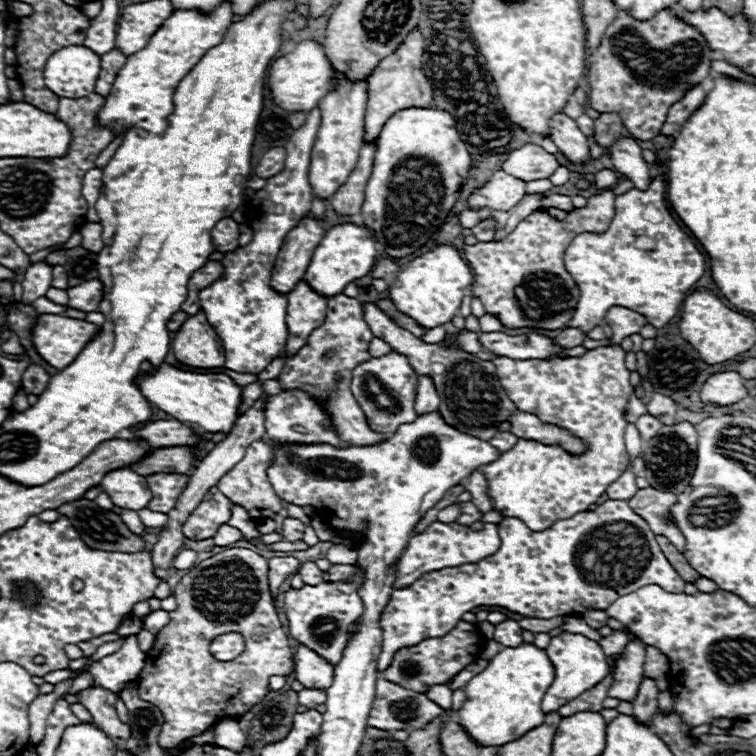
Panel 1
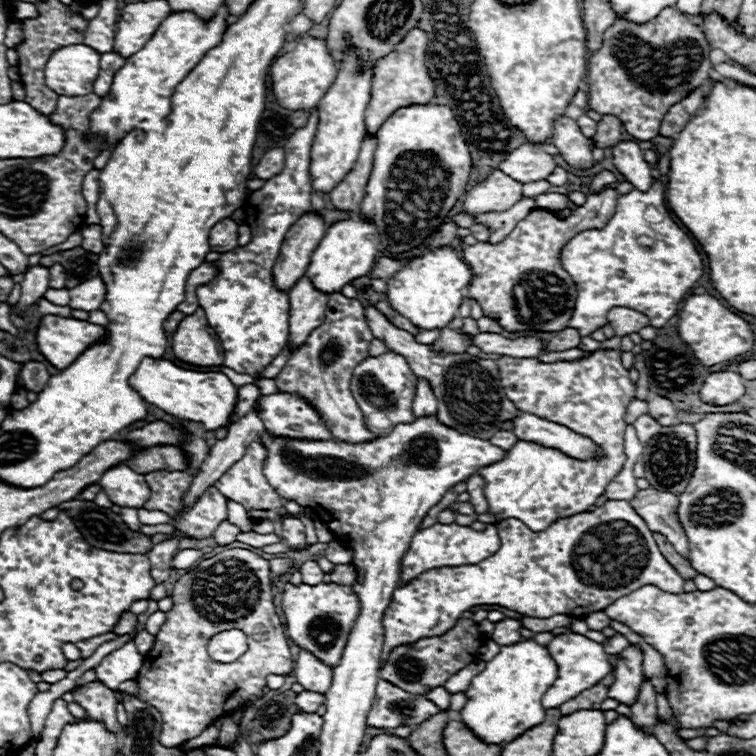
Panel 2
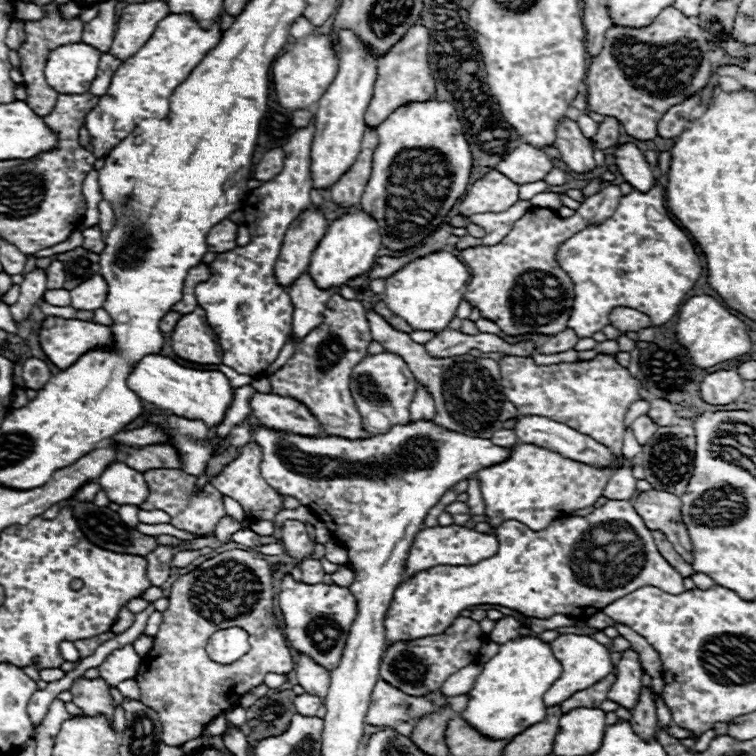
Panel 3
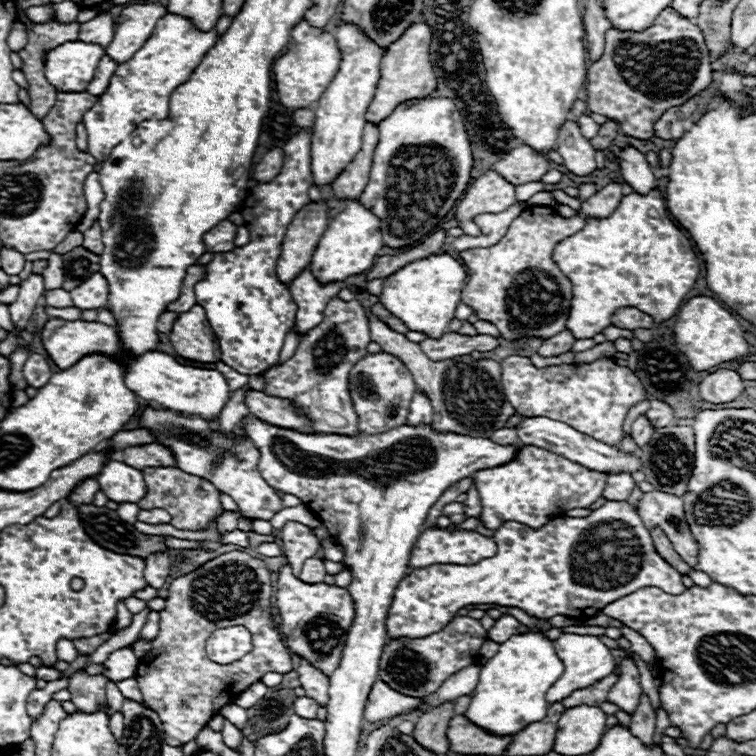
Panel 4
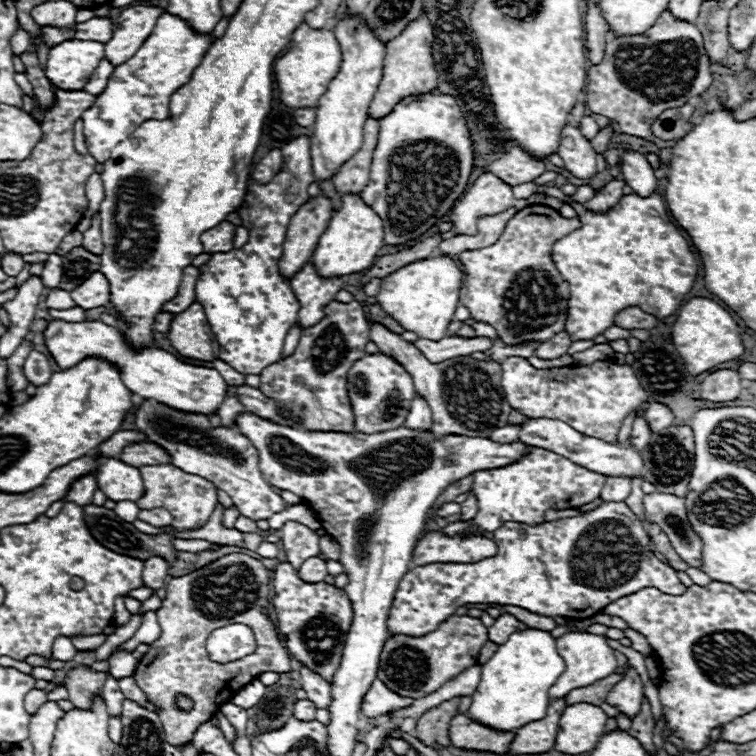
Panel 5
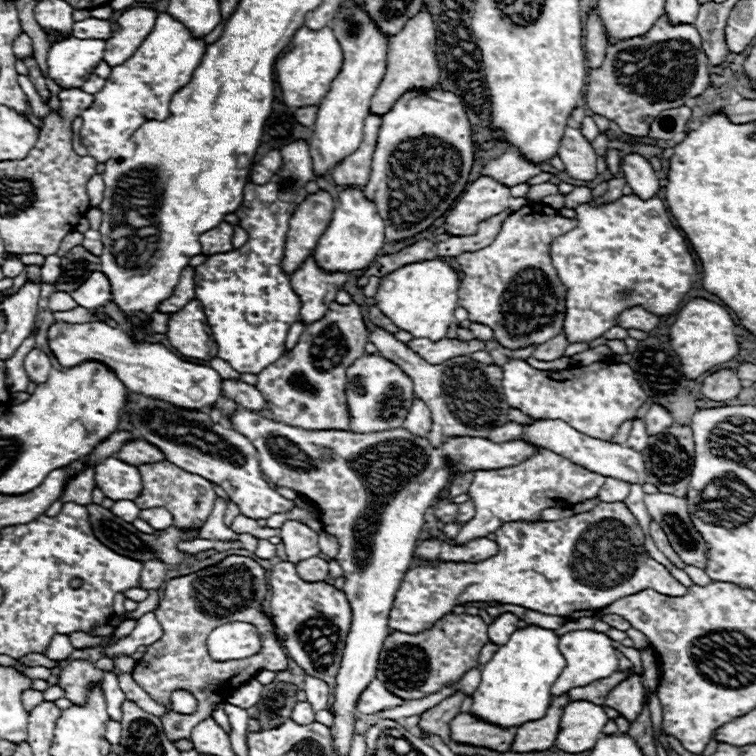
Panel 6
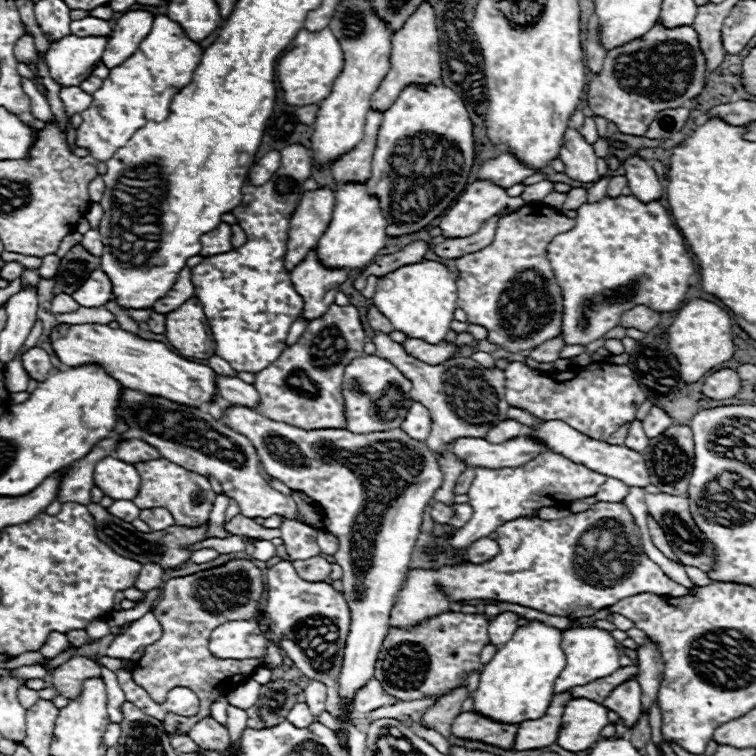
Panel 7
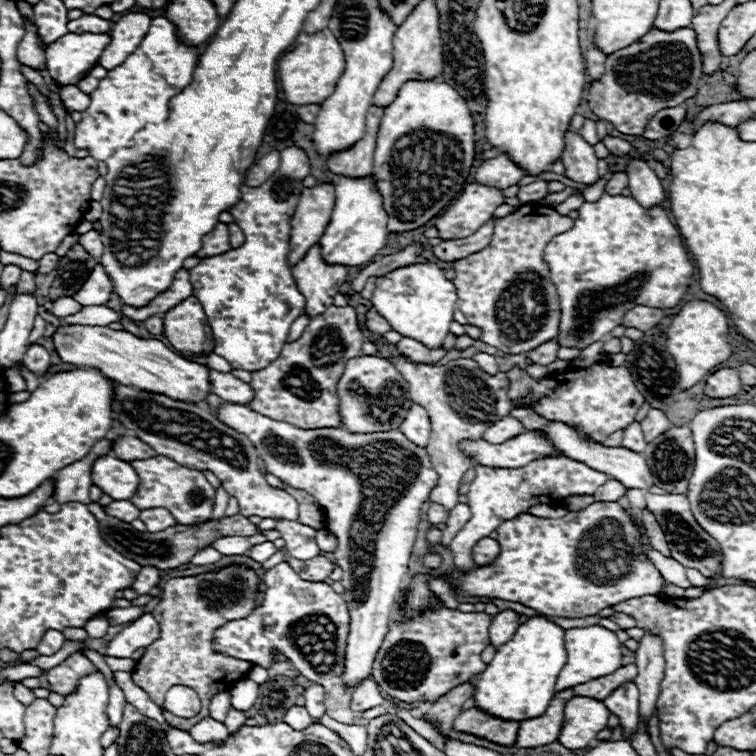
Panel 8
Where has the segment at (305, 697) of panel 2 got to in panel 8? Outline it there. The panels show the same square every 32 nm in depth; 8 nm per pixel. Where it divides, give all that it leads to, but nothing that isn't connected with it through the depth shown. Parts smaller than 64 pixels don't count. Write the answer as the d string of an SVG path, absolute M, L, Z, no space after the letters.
M294 706L294 708L290 708L290 710L286 712L284 722L288 722L290 726L294 726L294 728L298 728L298 730L304 730L306 726L314 724L314 718L308 714L308 710L306 710L304 706Z

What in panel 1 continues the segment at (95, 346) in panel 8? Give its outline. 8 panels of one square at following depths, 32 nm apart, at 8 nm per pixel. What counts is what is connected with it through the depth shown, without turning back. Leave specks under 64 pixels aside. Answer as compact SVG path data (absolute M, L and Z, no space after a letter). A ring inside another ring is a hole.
M40 314L32 328L32 344L52 368L60 370L74 362L96 332L98 326L86 320ZM162 364L162 368L154 376L144 378L140 386L150 404L154 404L156 408L164 410L180 422L194 426L198 424L204 432L230 434L232 426L240 418L242 388L234 384L234 380L226 374L192 374Z

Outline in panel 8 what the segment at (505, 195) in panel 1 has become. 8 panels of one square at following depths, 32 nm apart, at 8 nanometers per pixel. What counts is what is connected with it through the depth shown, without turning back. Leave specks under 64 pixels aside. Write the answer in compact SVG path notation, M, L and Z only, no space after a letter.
M466 184L462 194L438 216L434 218L434 226L438 228L440 238L466 238L474 234L498 206L509 204L515 208L522 205L517 197L504 198L502 190L484 186L484 184Z

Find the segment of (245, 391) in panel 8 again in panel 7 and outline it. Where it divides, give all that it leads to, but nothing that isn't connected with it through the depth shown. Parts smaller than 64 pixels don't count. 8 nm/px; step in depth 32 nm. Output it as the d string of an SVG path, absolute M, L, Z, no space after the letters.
M218 376L218 394L228 402L246 408L256 408L260 402L260 394L252 384L246 384L240 378L230 376Z

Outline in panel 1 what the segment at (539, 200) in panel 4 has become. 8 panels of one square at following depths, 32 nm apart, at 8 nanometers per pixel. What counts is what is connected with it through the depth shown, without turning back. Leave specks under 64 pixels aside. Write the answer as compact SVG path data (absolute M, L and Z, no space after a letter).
M550 194L550 196L546 196L544 206L546 208L560 208L564 212L572 212L574 210L572 200L568 196L562 196L562 194Z

